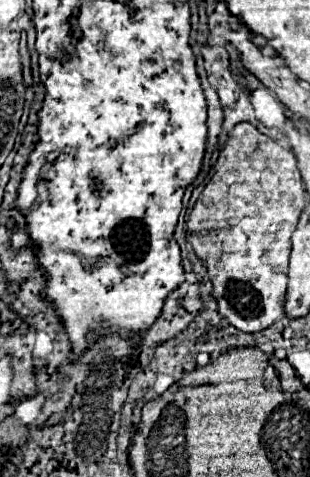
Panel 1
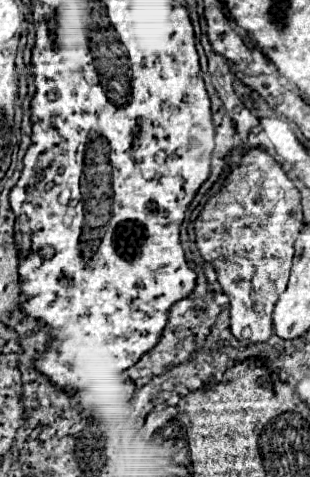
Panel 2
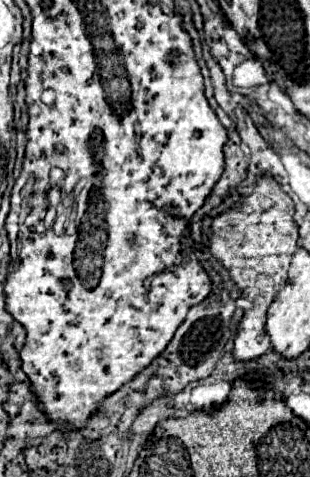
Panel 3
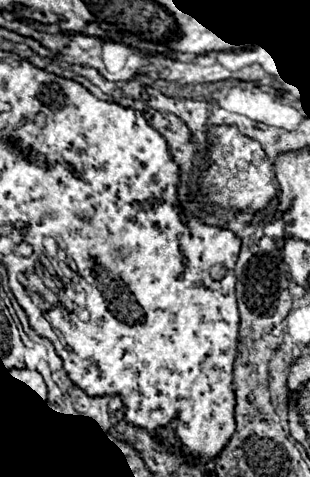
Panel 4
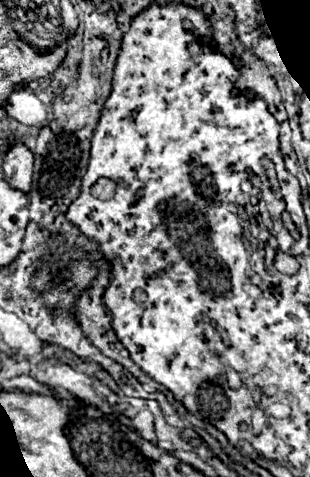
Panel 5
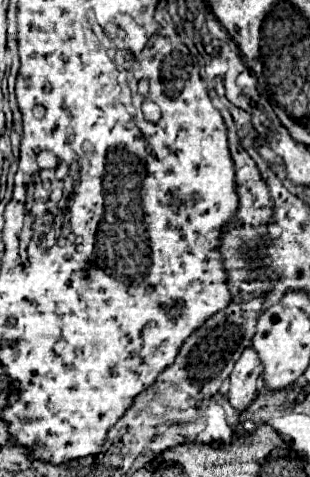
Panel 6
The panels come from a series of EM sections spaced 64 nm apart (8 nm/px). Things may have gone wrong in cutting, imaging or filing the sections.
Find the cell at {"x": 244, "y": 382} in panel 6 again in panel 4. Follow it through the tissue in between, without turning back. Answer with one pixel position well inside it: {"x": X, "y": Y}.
{"x": 301, "y": 257}

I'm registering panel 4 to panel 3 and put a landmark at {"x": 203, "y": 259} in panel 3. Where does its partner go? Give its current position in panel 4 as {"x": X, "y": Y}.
{"x": 205, "y": 222}

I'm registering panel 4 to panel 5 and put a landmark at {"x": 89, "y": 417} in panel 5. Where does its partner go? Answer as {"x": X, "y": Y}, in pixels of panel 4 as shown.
{"x": 169, "y": 49}

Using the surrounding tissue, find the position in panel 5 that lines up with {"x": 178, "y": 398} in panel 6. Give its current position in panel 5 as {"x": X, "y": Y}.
{"x": 65, "y": 105}

